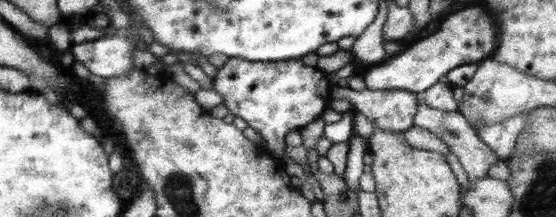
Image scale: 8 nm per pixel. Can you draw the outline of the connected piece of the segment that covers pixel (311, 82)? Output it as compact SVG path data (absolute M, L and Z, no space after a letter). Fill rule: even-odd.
M229 58L213 78L213 89L223 98L232 115L242 117L266 141L264 147L282 160L287 147L286 135L320 119L330 101L330 81L316 66L302 65L301 60L253 62Z

